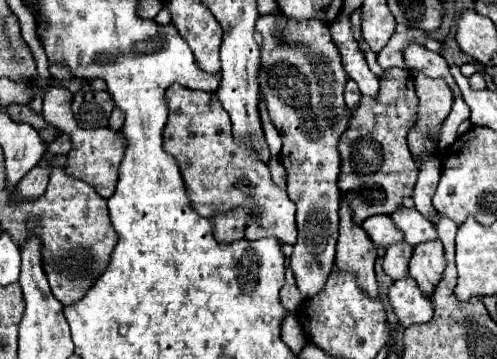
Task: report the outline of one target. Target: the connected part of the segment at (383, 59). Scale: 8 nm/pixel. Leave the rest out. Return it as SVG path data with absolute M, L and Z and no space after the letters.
M394 33L388 41L388 45L378 53L378 65L382 69L388 69L388 67L406 67L404 65L404 57L402 57L402 49L416 41L416 37L412 33L408 35L400 35L400 33Z

